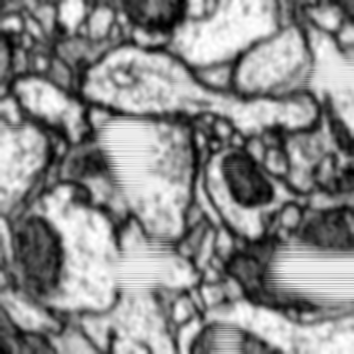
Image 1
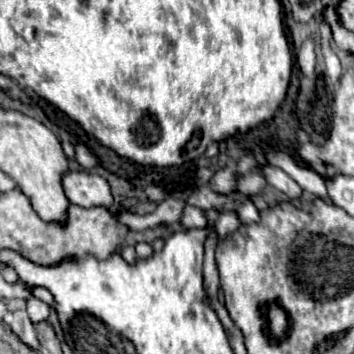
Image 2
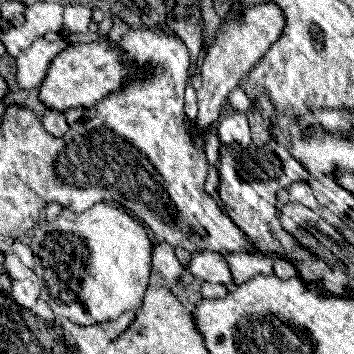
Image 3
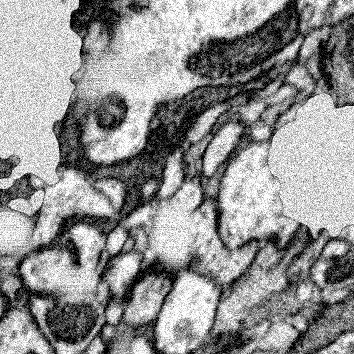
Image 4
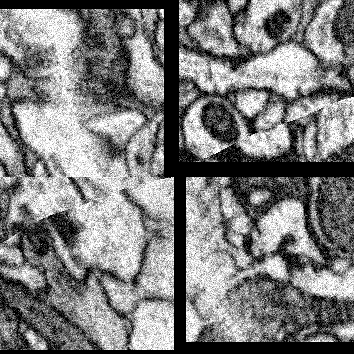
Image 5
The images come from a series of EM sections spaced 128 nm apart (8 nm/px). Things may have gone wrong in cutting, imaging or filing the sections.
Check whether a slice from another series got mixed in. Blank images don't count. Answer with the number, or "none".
none

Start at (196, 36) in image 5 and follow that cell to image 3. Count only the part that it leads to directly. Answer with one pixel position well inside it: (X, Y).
(137, 148)

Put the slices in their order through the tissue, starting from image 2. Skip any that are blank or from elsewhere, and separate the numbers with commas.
2, 4, 5, 1, 3

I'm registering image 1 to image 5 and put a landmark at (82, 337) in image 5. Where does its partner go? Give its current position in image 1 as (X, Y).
(48, 353)

